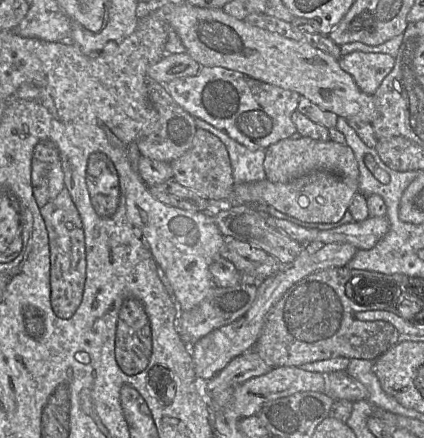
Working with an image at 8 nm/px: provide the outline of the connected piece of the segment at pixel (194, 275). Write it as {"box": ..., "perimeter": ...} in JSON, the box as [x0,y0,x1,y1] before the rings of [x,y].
{"box":[125,169,225,311],"perimeter":[[[132,169],[125,184],[125,205],[129,221],[138,228],[156,261],[159,271],[172,291],[179,311],[197,306],[212,289],[209,265],[220,256],[225,237],[211,219],[212,213],[189,211],[169,206],[153,197]]]}

